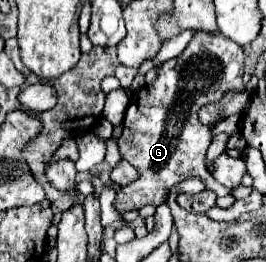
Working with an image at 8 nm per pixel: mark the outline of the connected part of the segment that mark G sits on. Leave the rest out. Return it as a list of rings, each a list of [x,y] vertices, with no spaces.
[[[196,32],[194,40],[178,58],[164,62],[158,80],[132,96],[118,144],[122,158],[138,170],[138,178],[128,186],[118,188],[118,196],[114,200],[118,214],[140,210],[146,204],[164,204],[170,188],[188,178],[200,178],[206,188],[218,196],[232,194],[230,188],[216,182],[208,172],[204,156],[212,138],[208,134],[208,126],[198,122],[198,110],[208,102],[216,102],[216,98],[228,90],[244,90],[242,68],[244,52],[236,42],[222,34]]]

